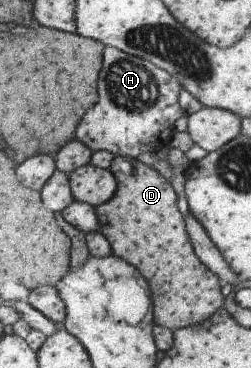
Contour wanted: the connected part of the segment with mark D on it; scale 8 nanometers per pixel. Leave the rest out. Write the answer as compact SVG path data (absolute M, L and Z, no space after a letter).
M114 156L109 170L116 178L117 191L110 201L95 207L99 223L98 230L110 242L113 254L131 263L149 283L153 303L153 322L155 325L175 331L178 328L206 321L225 304L225 297L220 292L223 283L195 254L185 228L184 216L177 206L177 195L171 182L168 182L153 167L137 159L127 159L122 156Z

